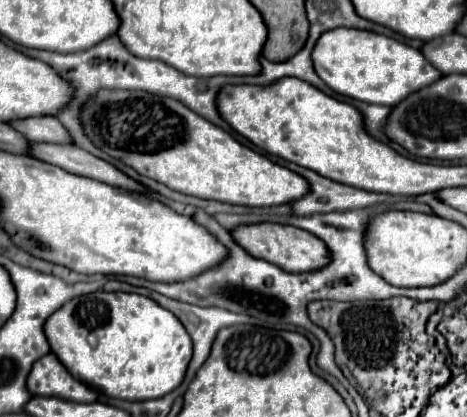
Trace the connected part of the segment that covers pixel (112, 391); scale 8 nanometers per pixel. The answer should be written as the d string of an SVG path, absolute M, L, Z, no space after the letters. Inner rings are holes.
M96 291L84 297L76 297L48 317L44 333L48 337L52 353L56 353L56 357L64 363L70 375L74 375L74 379L86 383L98 393L116 399L158 399L162 395L168 395L182 383L182 375L186 375L186 367L192 355L190 335L186 335L186 329L182 327L182 323L178 323L178 317L152 299L136 293ZM88 335L94 335L98 339L96 347L88 343Z

